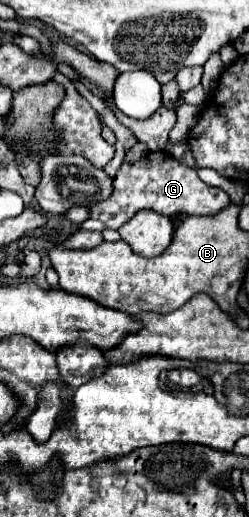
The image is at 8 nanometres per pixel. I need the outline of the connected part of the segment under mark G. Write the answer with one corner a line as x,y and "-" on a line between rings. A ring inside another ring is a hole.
159,151
159,163
145,155
133,163
123,163
113,179
113,195
91,207
91,219
103,221
109,229
119,229
139,209
153,209
161,215
215,215
229,203
229,195
219,187
203,183
195,169
185,167
173,155

